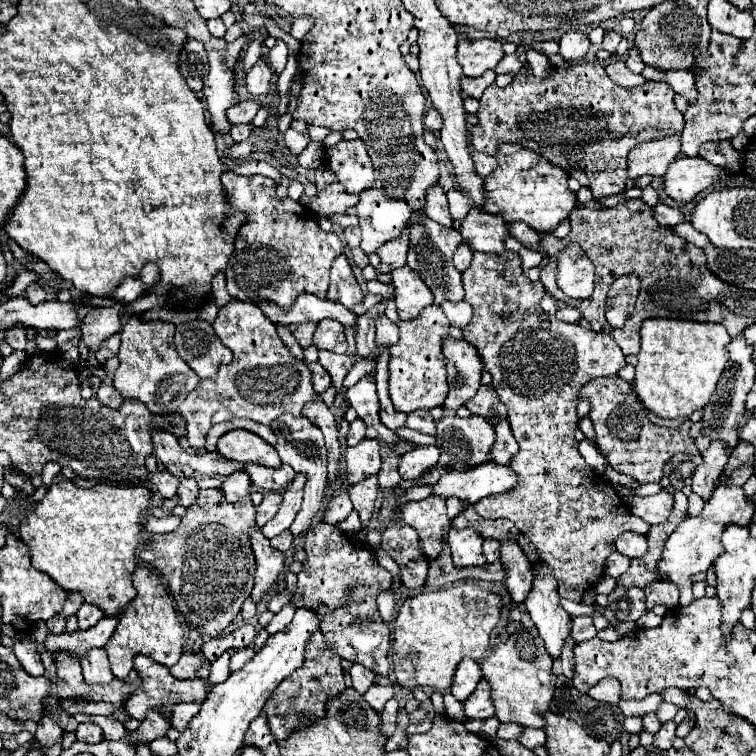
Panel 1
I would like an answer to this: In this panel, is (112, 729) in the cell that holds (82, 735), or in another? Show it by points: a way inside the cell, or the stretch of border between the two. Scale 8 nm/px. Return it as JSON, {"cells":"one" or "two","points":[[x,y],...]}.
{"cells":"two","points":[[79,724],[83,724],[83,722],[94,722],[94,724],[98,724],[98,726],[100,726],[100,728],[103,731],[104,740]]}

